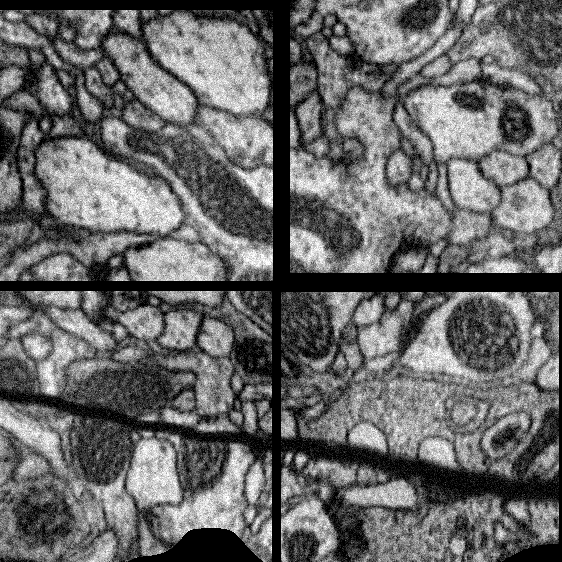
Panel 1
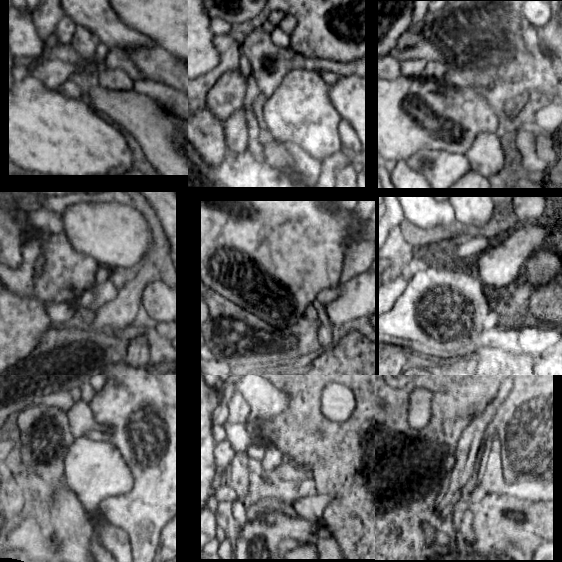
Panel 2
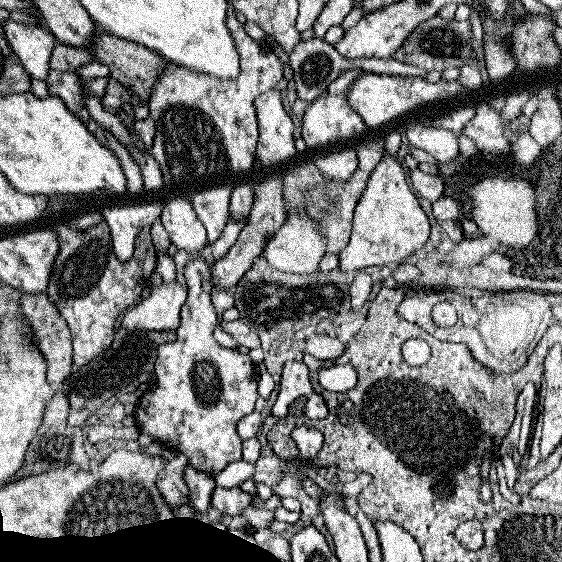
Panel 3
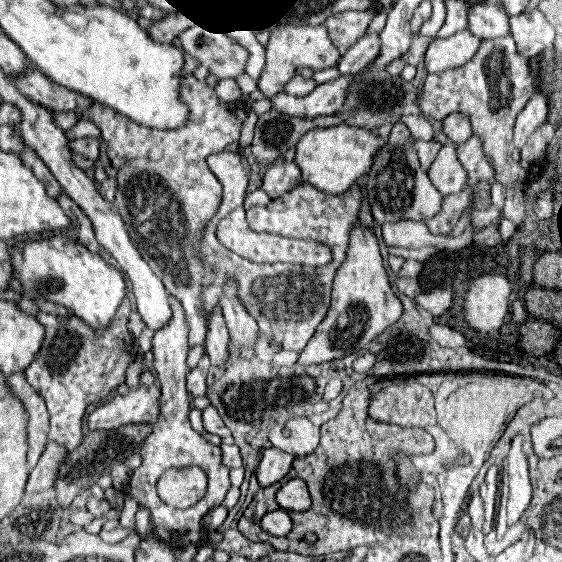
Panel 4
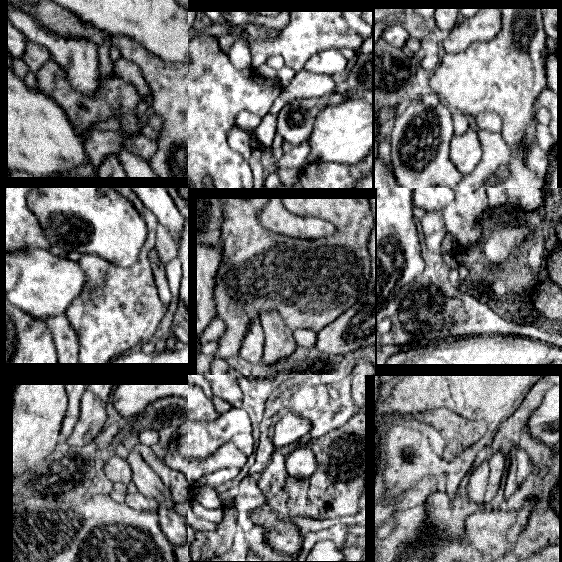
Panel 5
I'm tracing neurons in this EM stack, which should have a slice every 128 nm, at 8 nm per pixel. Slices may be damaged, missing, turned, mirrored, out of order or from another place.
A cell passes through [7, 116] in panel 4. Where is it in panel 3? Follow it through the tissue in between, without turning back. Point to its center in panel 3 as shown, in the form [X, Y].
[64, 58]

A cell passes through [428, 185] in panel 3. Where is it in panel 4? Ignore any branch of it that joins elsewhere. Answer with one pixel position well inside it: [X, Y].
[411, 288]

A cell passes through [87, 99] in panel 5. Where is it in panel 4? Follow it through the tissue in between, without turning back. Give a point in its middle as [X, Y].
[87, 147]

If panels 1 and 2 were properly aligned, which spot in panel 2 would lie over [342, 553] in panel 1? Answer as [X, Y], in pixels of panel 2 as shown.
[300, 546]

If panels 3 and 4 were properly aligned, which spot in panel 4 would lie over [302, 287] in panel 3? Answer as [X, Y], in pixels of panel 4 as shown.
[275, 378]

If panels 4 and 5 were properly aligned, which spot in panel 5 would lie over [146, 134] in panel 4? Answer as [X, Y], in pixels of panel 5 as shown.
[183, 84]

